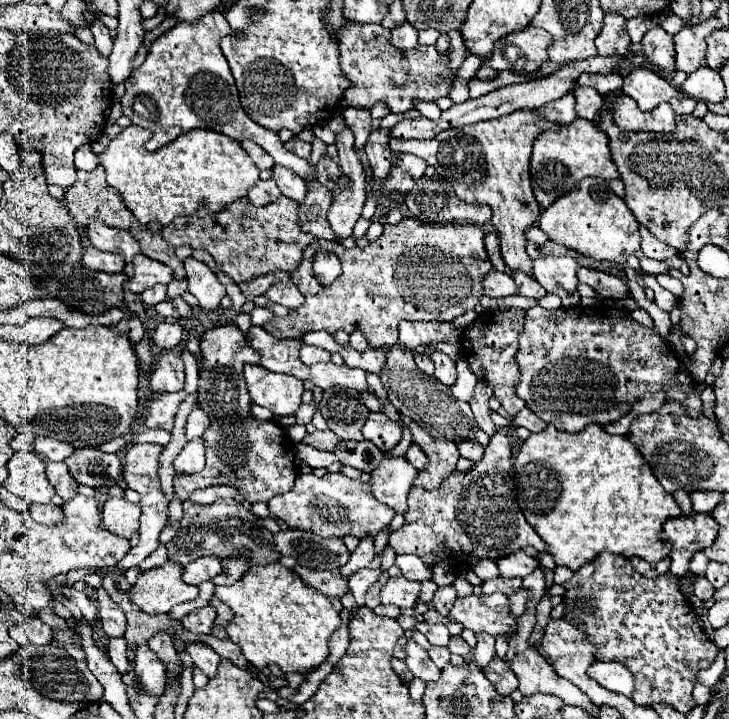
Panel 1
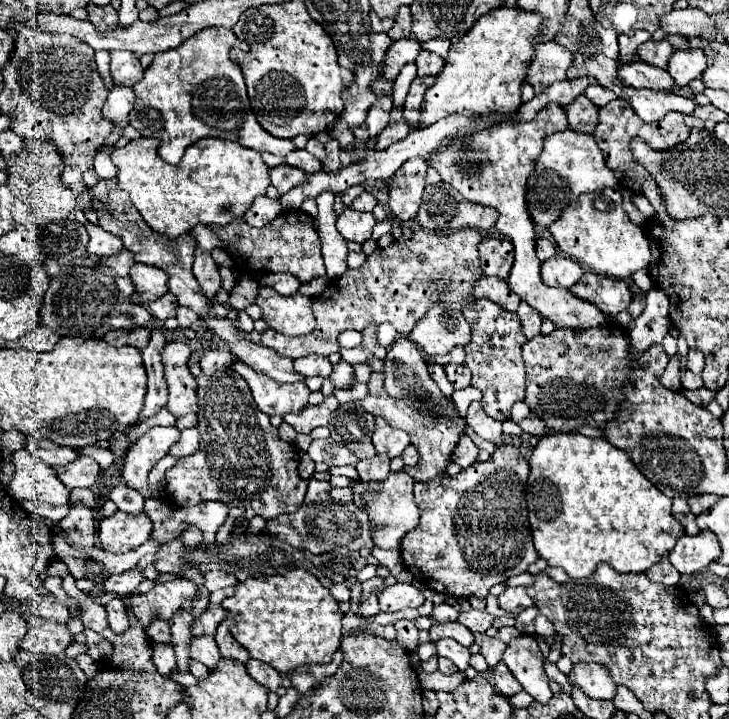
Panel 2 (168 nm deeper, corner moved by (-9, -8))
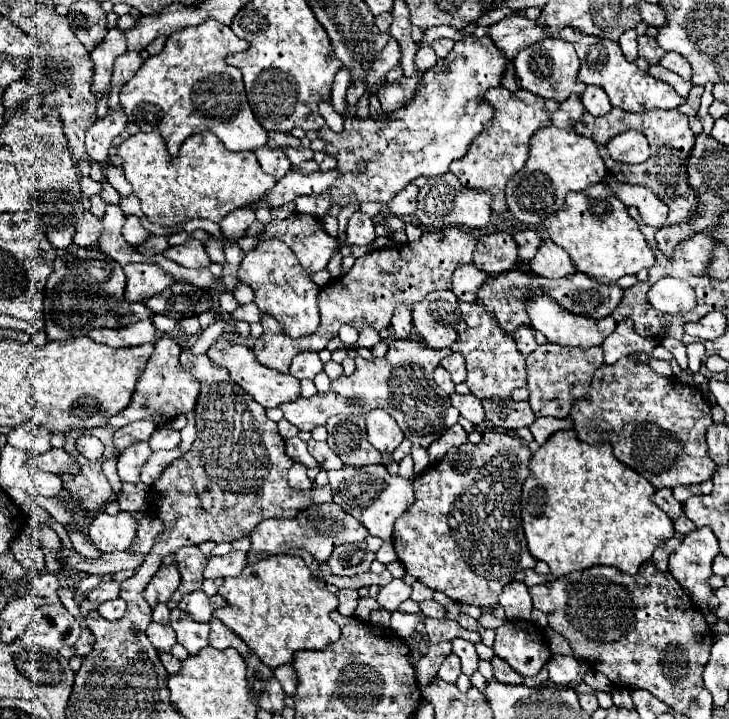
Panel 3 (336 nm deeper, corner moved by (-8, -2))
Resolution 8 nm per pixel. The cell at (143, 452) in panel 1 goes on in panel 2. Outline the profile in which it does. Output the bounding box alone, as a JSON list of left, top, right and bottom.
[104,566,144,594]

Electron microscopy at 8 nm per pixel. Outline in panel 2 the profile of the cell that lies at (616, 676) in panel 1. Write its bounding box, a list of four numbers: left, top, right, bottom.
[570,664,618,700]

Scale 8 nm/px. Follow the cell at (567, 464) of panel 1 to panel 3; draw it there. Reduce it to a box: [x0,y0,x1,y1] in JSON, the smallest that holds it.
[521,430,675,578]

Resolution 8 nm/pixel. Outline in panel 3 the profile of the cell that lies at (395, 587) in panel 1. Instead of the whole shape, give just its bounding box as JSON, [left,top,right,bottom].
[375,580,411,612]

